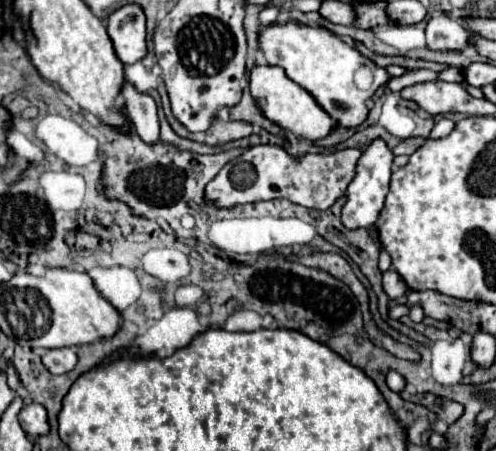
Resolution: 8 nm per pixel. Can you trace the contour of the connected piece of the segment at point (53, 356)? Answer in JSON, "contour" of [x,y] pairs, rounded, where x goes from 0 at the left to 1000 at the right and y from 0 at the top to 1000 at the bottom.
{"contour":[[[117,772],[117,776],[93,776],[85,789],[85,807],[101,829],[133,829],[153,812],[153,780],[149,772]]]}

